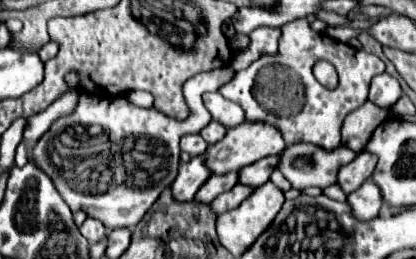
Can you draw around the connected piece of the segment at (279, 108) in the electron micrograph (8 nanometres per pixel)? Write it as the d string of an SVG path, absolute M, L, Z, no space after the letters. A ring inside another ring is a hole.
M301 18L301 20L293 20L291 24L283 26L283 36L279 38L279 54L277 56L259 58L249 68L237 72L233 76L233 80L227 82L219 92L227 100L237 102L245 110L245 118L249 122L251 120L267 120L267 122L275 124L277 128L281 128L287 146L307 142L307 144L315 144L315 146L325 148L325 150L335 150L341 146L341 136L339 136L341 132L339 130L341 130L345 116L349 112L357 110L361 104L365 104L369 82L377 74L383 74L383 72L385 72L385 64L375 54L369 54L365 50L355 50L353 46L343 44L343 42L335 42L329 36L315 32L309 26L307 18ZM319 60L327 60L335 66L335 70L339 74L339 86L335 90L327 90L325 86L321 86L315 80L313 64ZM269 66L281 66L281 68L289 70L289 80L293 84L299 82L295 94L283 94L285 100L281 104L273 102L275 106L263 104L255 94L259 70L269 68Z

